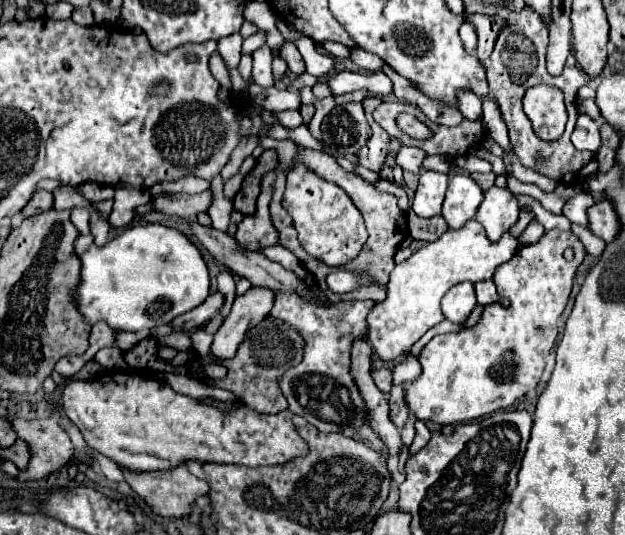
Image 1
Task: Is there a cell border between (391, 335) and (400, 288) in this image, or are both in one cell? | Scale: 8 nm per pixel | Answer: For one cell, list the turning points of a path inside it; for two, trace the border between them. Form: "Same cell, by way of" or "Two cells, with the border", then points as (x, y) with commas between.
Same cell, by way of (409, 327)

